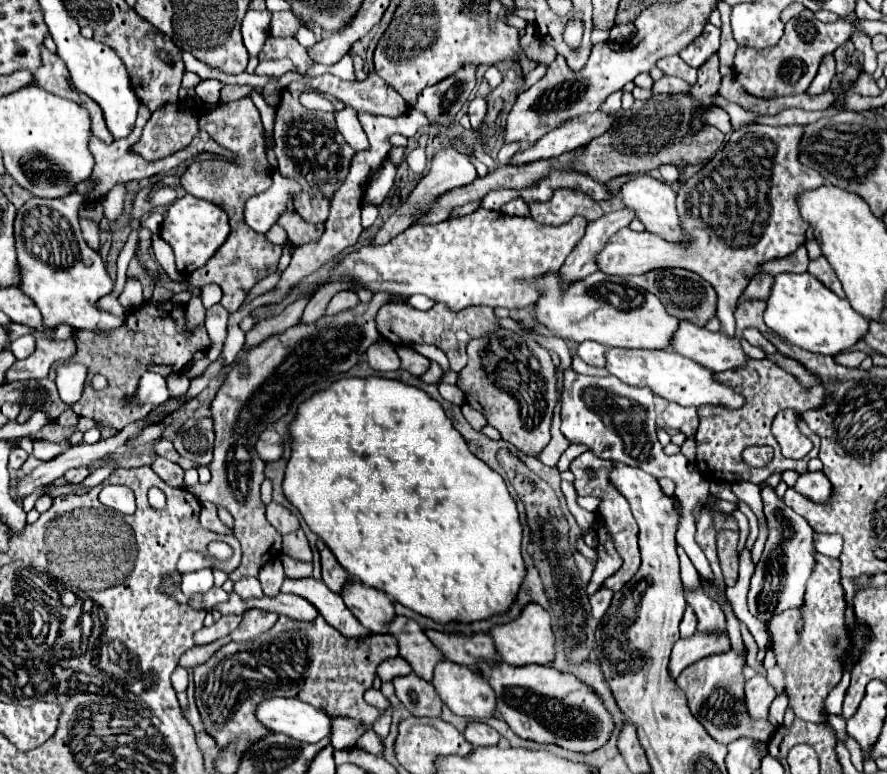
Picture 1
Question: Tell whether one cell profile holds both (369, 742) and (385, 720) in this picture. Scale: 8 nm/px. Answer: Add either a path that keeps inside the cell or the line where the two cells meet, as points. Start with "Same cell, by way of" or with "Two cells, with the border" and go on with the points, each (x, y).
Two cells, with the border (370, 727), (372, 730), (374, 730), (374, 732), (376, 732), (376, 734), (381, 739), (383, 739)

